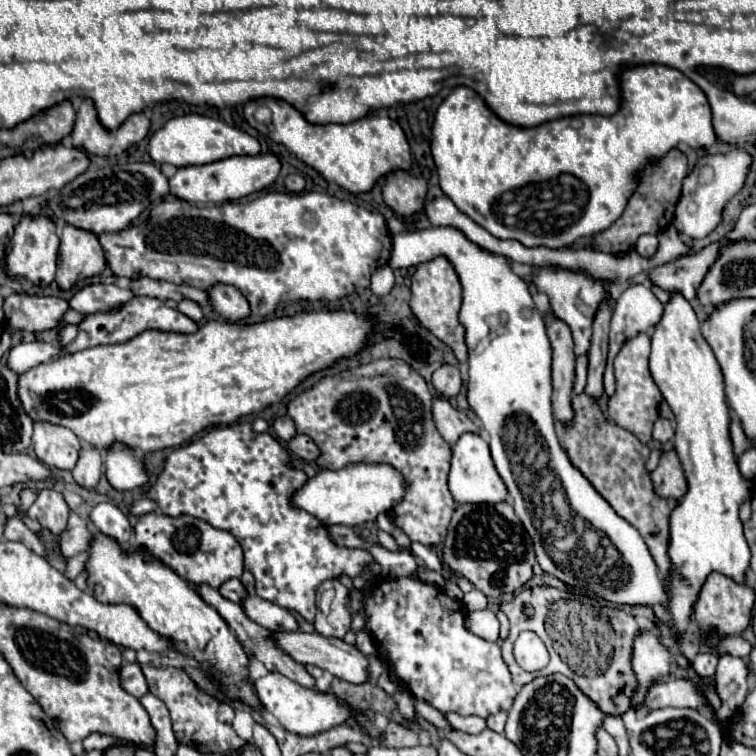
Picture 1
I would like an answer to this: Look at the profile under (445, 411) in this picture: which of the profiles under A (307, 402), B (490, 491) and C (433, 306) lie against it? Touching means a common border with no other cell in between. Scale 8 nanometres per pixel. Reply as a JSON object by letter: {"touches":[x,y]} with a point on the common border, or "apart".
{"A":{"touches":[436,426]},"B":{"touches":[464,433]},"C":"apart"}

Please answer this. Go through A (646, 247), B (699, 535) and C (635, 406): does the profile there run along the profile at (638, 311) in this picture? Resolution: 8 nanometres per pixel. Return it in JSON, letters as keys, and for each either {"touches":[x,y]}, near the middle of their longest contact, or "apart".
{"A":"apart","B":{"touches":[658,321]},"C":{"touches":[618,353]}}

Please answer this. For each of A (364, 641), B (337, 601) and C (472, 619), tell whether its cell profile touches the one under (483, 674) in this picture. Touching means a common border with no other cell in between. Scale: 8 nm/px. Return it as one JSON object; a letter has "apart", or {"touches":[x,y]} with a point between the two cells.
{"A":{"touches":[373,638]},"B":{"touches":[349,602]},"C":{"touches":[475,634]}}

